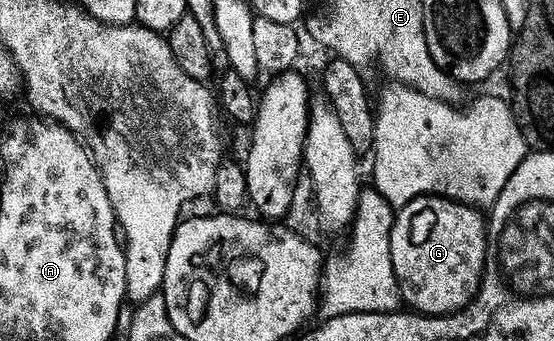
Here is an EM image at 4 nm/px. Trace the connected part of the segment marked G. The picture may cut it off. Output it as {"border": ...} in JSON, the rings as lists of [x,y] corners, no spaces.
{"border":[[[421,195],[398,207],[390,228],[390,262],[400,299],[412,311],[426,316],[461,311],[481,289],[486,239],[486,217],[472,204],[445,196]]]}

